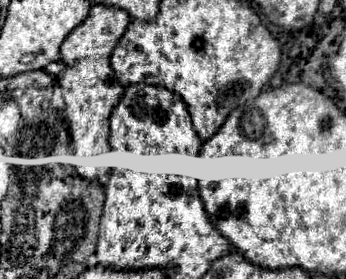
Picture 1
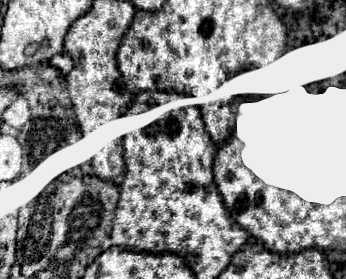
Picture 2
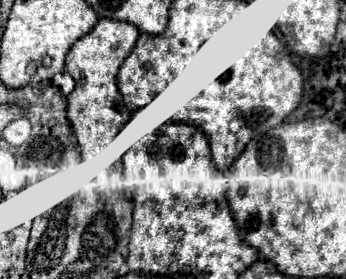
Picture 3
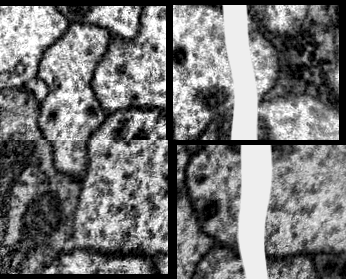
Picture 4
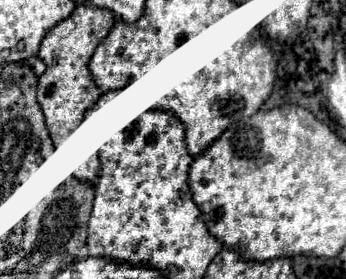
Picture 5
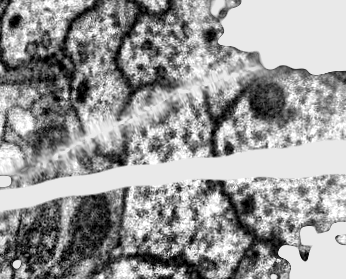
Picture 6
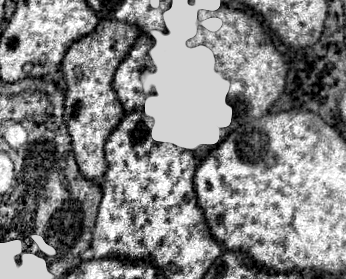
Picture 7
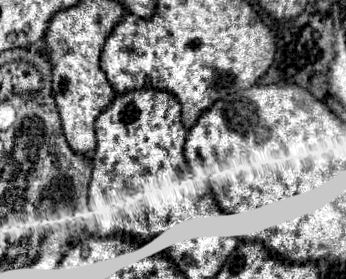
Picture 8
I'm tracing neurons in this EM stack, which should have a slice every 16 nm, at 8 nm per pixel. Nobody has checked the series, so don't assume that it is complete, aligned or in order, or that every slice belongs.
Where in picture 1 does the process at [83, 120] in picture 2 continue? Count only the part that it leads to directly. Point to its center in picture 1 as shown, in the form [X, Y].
[88, 82]

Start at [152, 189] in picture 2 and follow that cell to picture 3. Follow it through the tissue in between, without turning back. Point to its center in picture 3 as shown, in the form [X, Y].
[180, 225]

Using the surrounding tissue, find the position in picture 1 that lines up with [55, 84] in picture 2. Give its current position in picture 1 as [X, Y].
[48, 86]

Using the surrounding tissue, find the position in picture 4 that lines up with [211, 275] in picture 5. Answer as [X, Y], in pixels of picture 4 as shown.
[202, 271]

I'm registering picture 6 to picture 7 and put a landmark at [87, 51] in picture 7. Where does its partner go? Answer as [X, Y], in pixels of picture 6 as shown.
[89, 27]

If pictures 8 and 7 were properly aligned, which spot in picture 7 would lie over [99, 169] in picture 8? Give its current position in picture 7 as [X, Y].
[109, 196]

